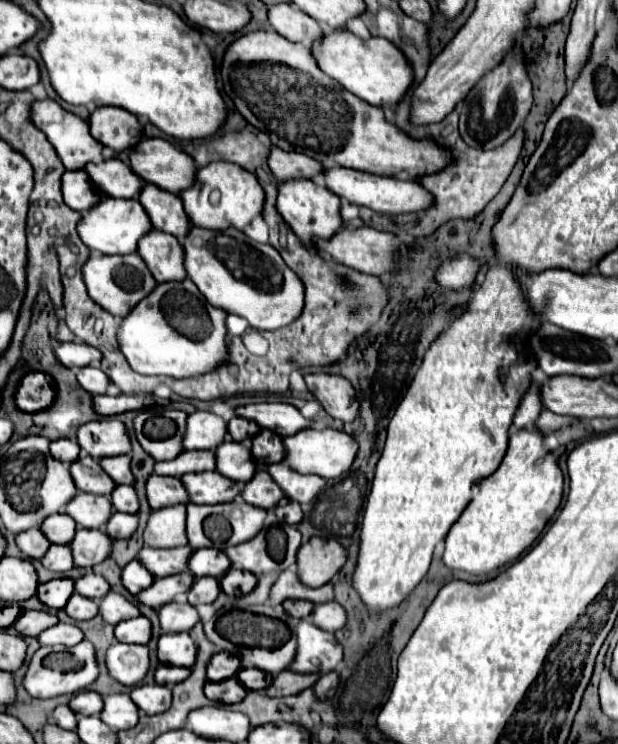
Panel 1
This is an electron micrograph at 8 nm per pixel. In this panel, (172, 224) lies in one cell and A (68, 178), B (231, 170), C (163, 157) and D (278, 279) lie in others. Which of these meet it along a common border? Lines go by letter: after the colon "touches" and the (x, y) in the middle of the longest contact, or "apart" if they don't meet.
A: apart
B: touches (184, 210)
C: touches (161, 188)
D: touches (186, 234)

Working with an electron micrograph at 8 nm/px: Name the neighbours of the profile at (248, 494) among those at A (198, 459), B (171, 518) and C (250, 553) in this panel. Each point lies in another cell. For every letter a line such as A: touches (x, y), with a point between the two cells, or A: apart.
A: apart
B: apart
C: apart

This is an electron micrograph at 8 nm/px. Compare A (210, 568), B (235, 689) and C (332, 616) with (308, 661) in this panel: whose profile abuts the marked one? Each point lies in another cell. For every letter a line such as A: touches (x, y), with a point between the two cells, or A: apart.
A: apart
B: apart
C: touches (319, 627)

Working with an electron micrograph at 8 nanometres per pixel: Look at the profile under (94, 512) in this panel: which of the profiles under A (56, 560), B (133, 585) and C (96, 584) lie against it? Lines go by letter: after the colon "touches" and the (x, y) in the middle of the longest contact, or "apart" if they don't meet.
A: apart
B: apart
C: apart

